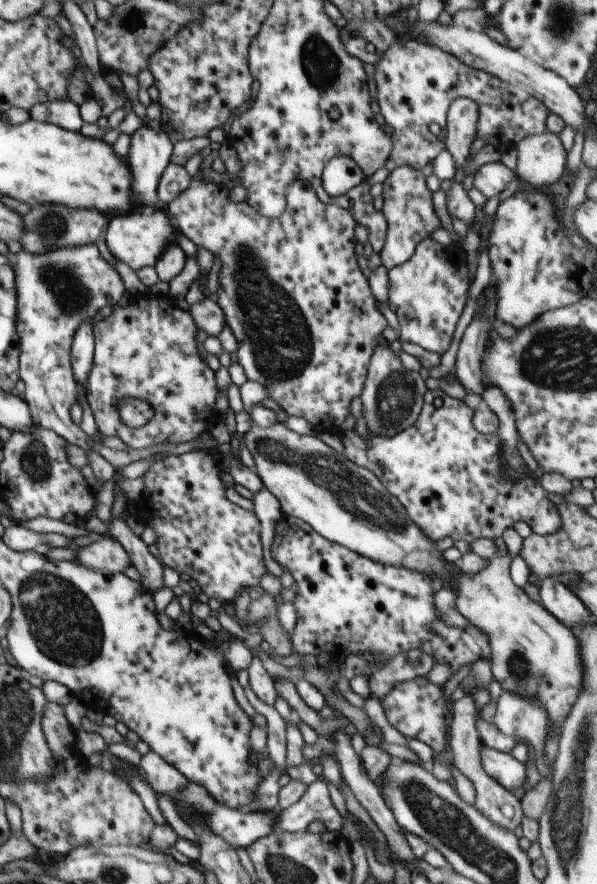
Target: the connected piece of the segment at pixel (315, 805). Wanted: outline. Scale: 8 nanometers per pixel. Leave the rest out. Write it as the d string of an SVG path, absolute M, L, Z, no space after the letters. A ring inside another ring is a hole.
M320 777L309 785L296 804L281 809L275 816L274 831L306 831L314 820L324 822L328 831L340 831L344 818L332 803L326 784L326 780Z

